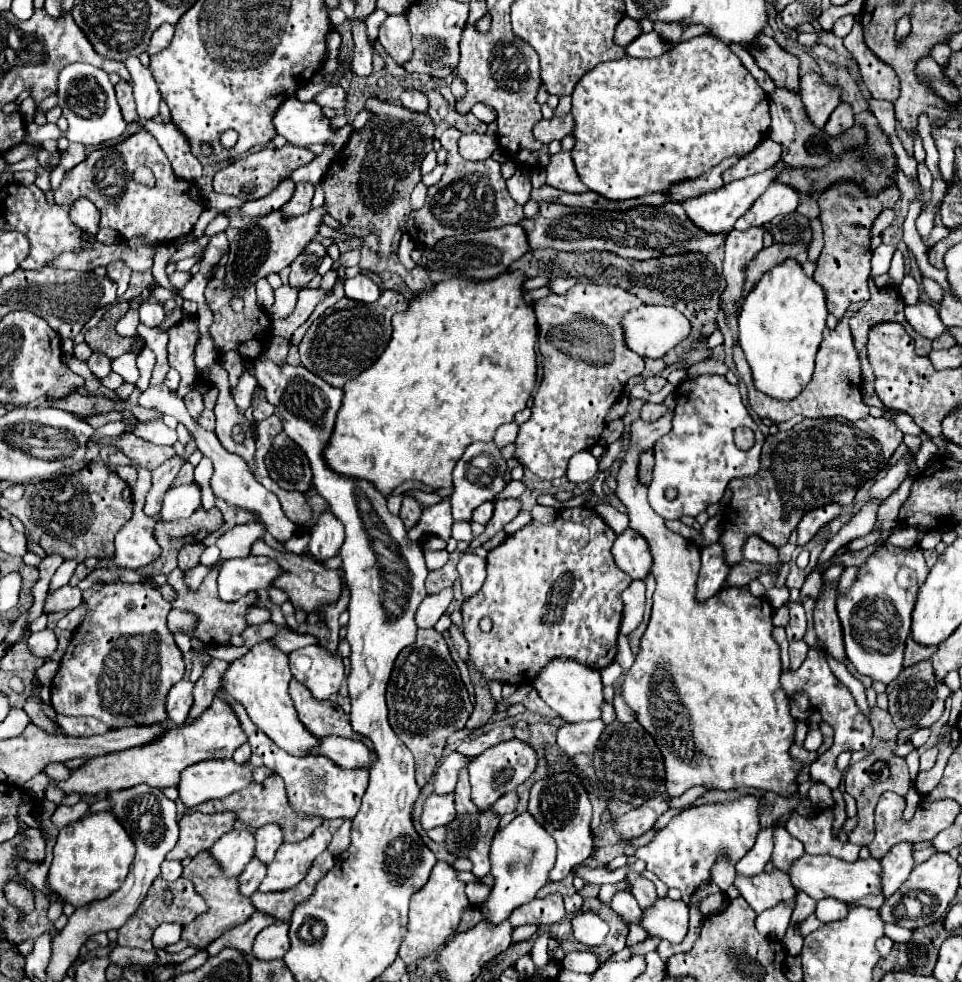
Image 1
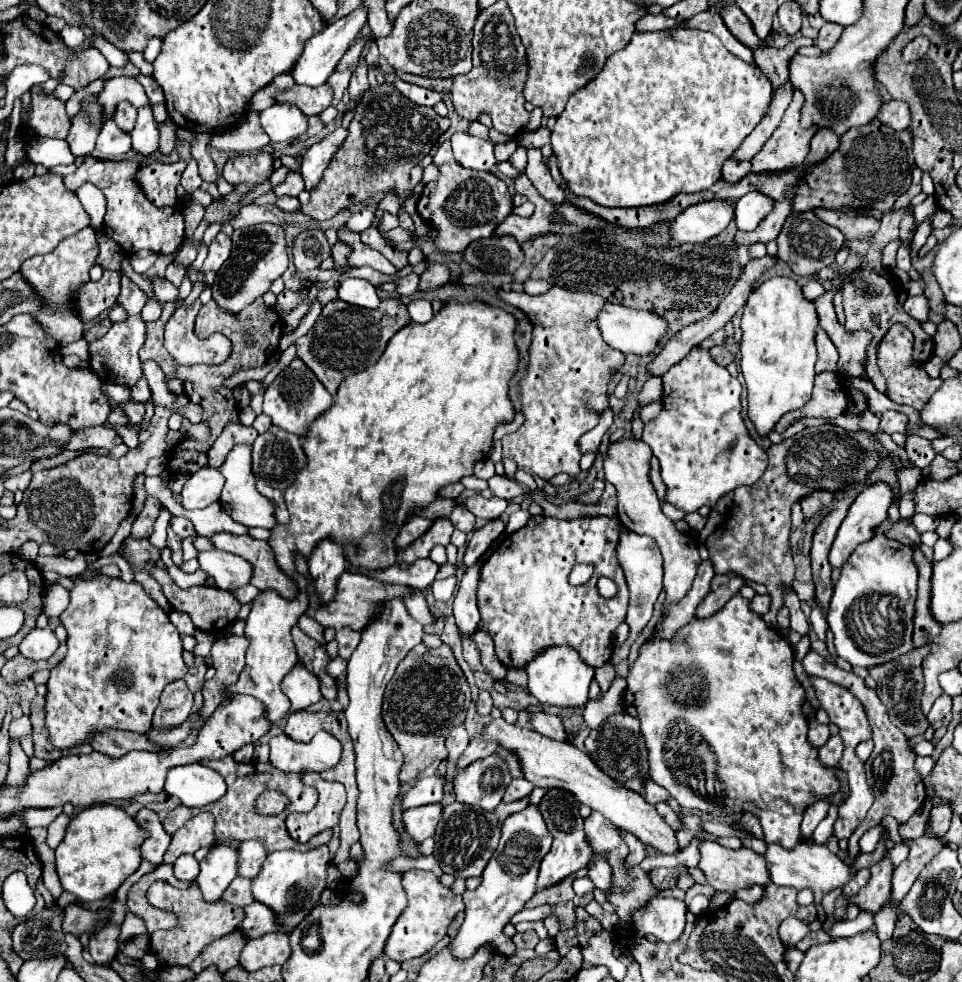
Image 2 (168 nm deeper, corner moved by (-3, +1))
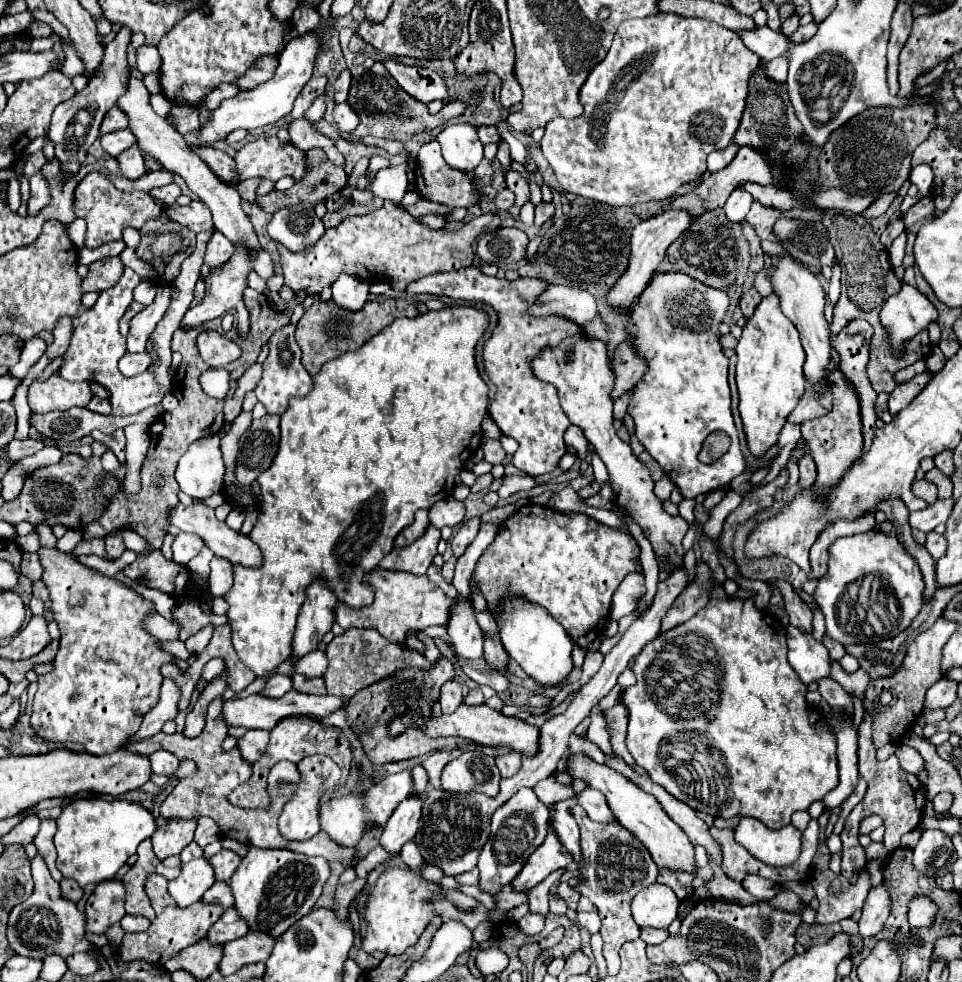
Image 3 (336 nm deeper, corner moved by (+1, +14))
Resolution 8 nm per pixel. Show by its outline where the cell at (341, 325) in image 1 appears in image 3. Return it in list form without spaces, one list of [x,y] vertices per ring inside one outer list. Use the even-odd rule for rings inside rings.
[[[386,298],[382,302],[366,302],[364,308],[358,312],[346,312],[338,308],[332,300],[328,302],[316,300],[298,320],[298,328],[296,328],[296,342],[302,350],[302,364],[314,376],[324,362],[334,360],[336,356],[344,352],[360,348],[362,344],[368,342],[368,338],[376,336],[382,328],[392,324],[396,318],[402,318],[402,316],[416,318],[418,314],[420,312],[414,304],[406,300],[392,300],[392,298]]]

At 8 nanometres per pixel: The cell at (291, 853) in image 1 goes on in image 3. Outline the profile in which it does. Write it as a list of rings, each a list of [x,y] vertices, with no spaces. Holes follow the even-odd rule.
[[[250,848],[228,880],[228,886],[234,894],[234,908],[248,922],[250,930],[280,938],[296,920],[314,908],[328,876],[330,868],[324,858],[308,858],[290,850]]]

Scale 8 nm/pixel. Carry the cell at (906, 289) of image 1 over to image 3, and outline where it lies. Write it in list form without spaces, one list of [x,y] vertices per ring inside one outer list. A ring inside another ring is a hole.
[[[904,284],[898,294],[890,296],[880,310],[880,324],[886,330],[886,338],[896,358],[902,356],[904,342],[926,330],[928,324],[936,320],[938,310],[934,304],[908,284]]]

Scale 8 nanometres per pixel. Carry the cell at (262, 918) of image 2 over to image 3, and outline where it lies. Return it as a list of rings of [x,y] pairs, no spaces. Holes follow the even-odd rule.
[[[228,908],[224,910],[224,914],[218,918],[218,922],[212,924],[212,928],[208,930],[208,942],[218,946],[218,944],[226,944],[226,942],[232,942],[240,936],[244,936],[248,932],[248,924],[236,914],[234,908]]]

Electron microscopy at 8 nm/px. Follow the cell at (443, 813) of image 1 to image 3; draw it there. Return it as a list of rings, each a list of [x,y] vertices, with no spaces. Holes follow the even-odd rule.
[[[410,796],[408,800],[402,800],[384,826],[380,846],[390,854],[398,854],[402,844],[416,836],[420,826],[420,814],[422,814],[422,798]]]

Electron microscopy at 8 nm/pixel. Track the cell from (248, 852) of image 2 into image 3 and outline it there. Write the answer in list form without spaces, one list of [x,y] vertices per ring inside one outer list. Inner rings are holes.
[[[220,850],[218,854],[214,854],[208,862],[212,864],[214,872],[216,872],[216,880],[220,882],[228,882],[232,878],[232,874],[236,872],[238,864],[240,864],[240,856],[234,854],[232,850]]]

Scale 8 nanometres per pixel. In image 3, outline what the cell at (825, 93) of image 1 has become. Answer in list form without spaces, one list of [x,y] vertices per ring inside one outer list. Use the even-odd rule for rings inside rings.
[[[742,146],[736,158],[720,172],[710,174],[696,186],[696,194],[704,200],[706,210],[722,208],[726,196],[740,188],[746,182],[754,182],[760,186],[772,184],[772,164],[762,152],[754,148]]]

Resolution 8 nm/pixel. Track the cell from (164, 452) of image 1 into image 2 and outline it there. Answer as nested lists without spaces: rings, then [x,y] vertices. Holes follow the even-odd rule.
[[[100,425],[100,427],[88,427],[82,431],[74,431],[72,441],[66,447],[74,451],[86,451],[86,449],[110,451],[116,445],[120,445],[120,435],[114,429]]]

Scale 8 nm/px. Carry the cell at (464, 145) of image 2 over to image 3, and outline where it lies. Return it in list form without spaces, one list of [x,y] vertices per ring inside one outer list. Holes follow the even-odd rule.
[[[452,124],[442,130],[436,140],[440,142],[442,156],[450,168],[472,172],[482,160],[482,142],[472,124]]]

